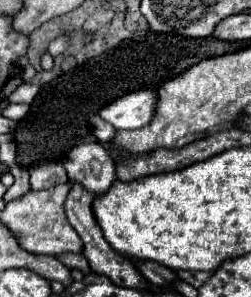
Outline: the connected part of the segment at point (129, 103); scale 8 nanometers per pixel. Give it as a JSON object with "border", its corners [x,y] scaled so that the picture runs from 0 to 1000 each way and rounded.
{"border":[[[538,303],[530,316],[498,316],[466,330],[466,343],[410,357],[394,384],[474,438],[538,438],[586,424],[610,397],[618,337],[625,316],[610,303]]]}

